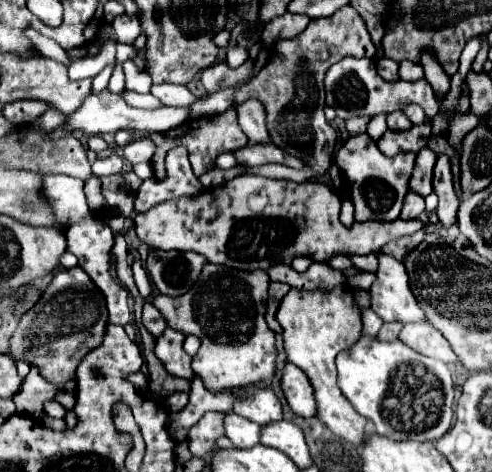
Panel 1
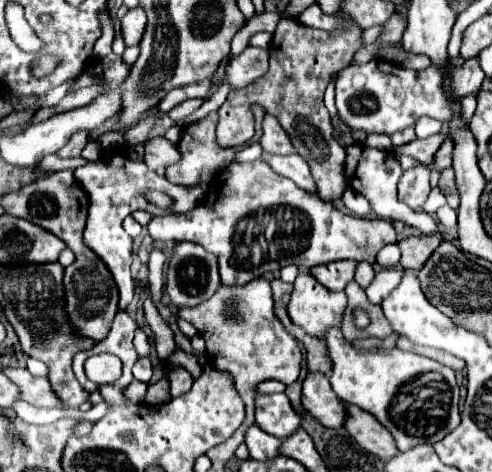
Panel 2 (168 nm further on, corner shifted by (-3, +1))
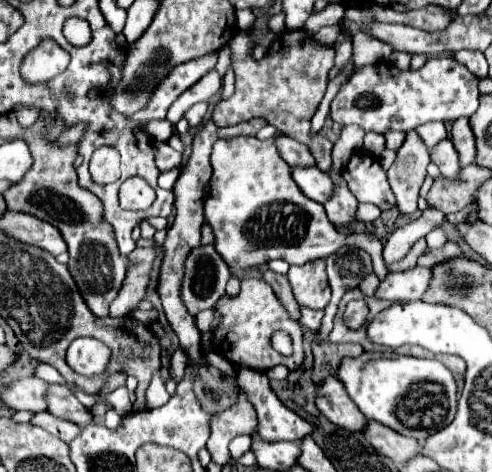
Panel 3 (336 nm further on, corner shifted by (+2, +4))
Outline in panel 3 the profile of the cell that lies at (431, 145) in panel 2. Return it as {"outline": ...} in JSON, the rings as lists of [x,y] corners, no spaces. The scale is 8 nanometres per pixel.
{"outline":[[[451,139],[441,141],[441,145],[437,145],[437,149],[429,149],[431,151],[431,161],[441,169],[441,175],[447,179],[457,179],[461,165],[459,165],[459,155],[451,143]]]}

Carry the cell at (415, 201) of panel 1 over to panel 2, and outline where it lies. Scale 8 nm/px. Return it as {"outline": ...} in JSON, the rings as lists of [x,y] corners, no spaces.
{"outline":[[[416,166],[402,174],[398,182],[398,198],[412,210],[420,210],[430,194],[430,172],[426,166]]]}

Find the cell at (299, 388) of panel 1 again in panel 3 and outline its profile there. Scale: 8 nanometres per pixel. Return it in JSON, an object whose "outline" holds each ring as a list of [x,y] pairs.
{"outline":[[[327,377],[325,385],[317,389],[317,407],[337,427],[349,431],[365,431],[367,419],[347,395],[343,383],[337,377]]]}

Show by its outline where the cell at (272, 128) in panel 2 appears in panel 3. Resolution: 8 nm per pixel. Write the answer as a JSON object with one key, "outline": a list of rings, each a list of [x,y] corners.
{"outline":[[[277,137],[277,147],[281,157],[285,157],[285,161],[291,167],[313,167],[315,159],[309,153],[307,145],[301,145],[299,141],[293,141],[291,137]]]}

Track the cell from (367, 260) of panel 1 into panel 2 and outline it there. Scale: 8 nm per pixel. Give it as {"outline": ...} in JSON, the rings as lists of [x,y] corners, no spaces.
{"outline":[[[396,244],[384,246],[384,248],[378,252],[378,256],[376,256],[376,264],[384,266],[384,268],[392,268],[392,266],[396,266],[398,260],[400,260],[400,250],[398,250]]]}

